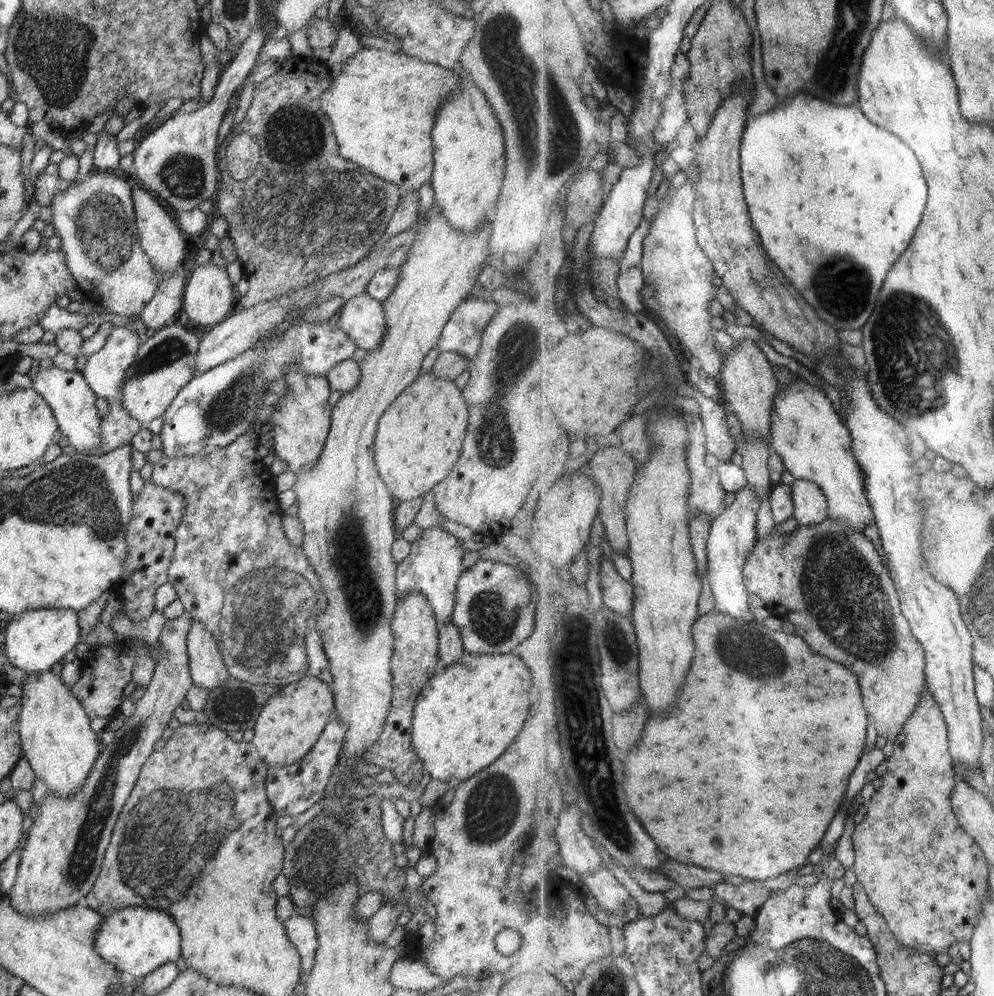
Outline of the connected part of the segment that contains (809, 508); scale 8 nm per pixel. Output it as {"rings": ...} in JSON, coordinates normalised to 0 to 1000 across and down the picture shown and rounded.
{"rings":[[[803,481],[797,488],[801,510],[799,520],[805,528],[821,528],[834,521],[833,500],[821,484]]]}

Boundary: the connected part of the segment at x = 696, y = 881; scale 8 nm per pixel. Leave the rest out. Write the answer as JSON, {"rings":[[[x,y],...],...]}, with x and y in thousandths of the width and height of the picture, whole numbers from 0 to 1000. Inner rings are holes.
{"rings":[[[684,865],[666,867],[663,876],[680,885],[690,894],[710,891],[720,893],[726,887],[724,876],[702,871],[702,869],[690,869],[690,867],[684,867]]]}

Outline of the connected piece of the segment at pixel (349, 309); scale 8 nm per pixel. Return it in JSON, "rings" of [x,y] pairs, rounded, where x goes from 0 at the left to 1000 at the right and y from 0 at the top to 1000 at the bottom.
{"rings":[[[368,294],[358,297],[344,307],[342,311],[341,327],[356,341],[356,345],[360,350],[366,350],[370,353],[382,349],[386,335],[388,335],[388,315],[386,315],[386,307],[382,303],[371,299]]]}

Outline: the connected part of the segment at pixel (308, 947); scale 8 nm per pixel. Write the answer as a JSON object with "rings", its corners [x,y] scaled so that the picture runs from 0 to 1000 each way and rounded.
{"rings":[[[301,918],[290,922],[285,928],[292,946],[296,948],[296,952],[302,958],[304,977],[310,980],[316,970],[318,954],[320,954],[318,928],[314,922],[308,922]]]}

